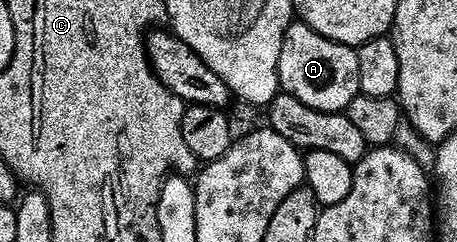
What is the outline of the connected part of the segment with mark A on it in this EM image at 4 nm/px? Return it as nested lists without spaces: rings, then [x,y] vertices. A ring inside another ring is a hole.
[[[293,23],[289,27],[289,31],[285,35],[285,43],[281,47],[281,59],[279,60],[279,83],[282,92],[293,95],[297,99],[301,99],[301,103],[305,103],[305,107],[313,107],[317,111],[325,111],[326,113],[341,113],[347,110],[353,103],[353,99],[360,96],[359,92],[359,50],[358,48],[342,45],[336,41],[325,39],[317,31],[313,31],[309,26],[302,23]]]

